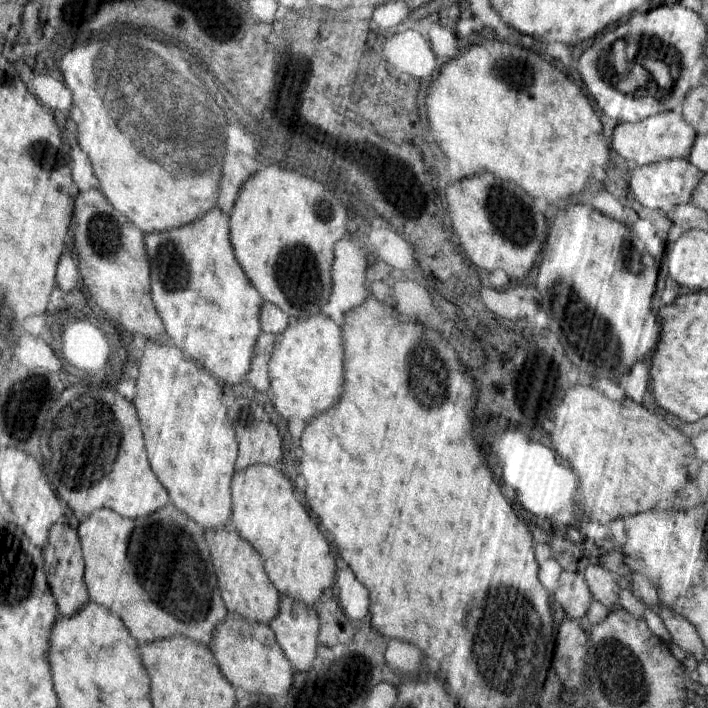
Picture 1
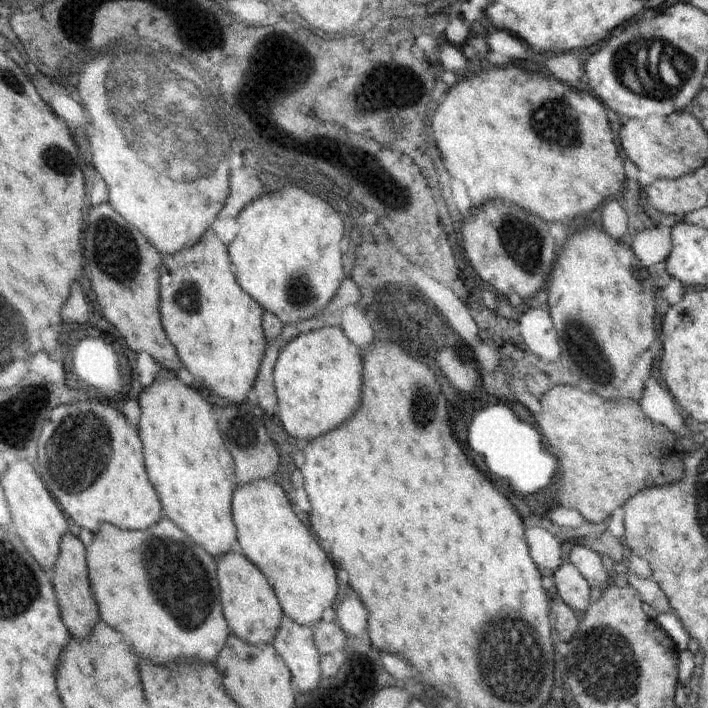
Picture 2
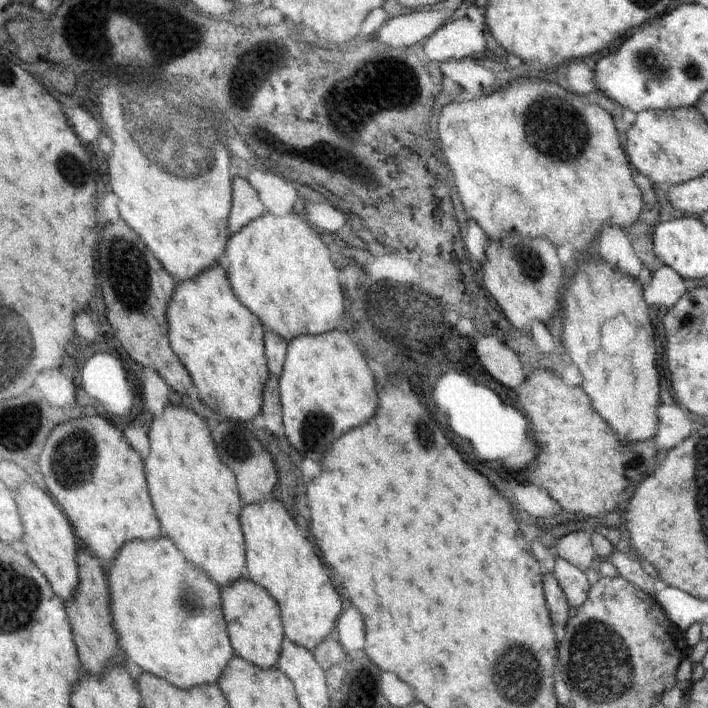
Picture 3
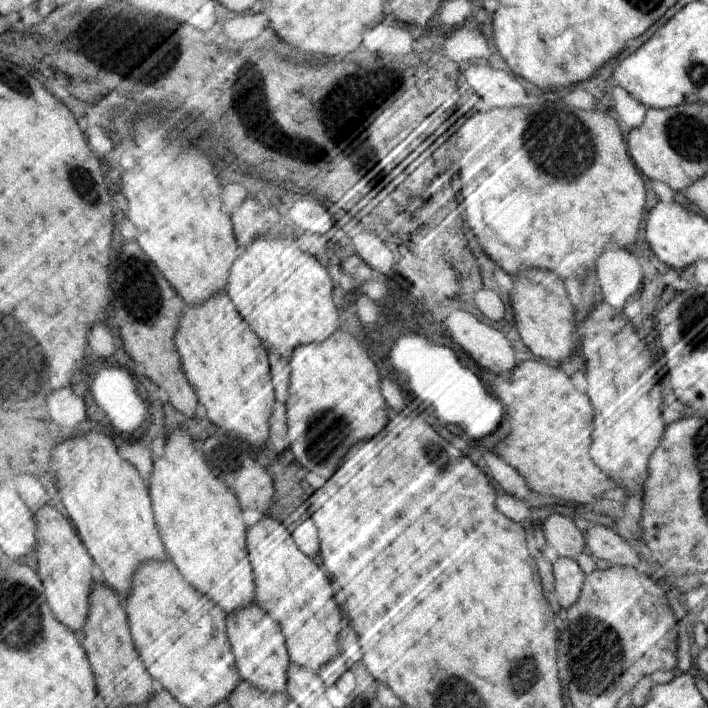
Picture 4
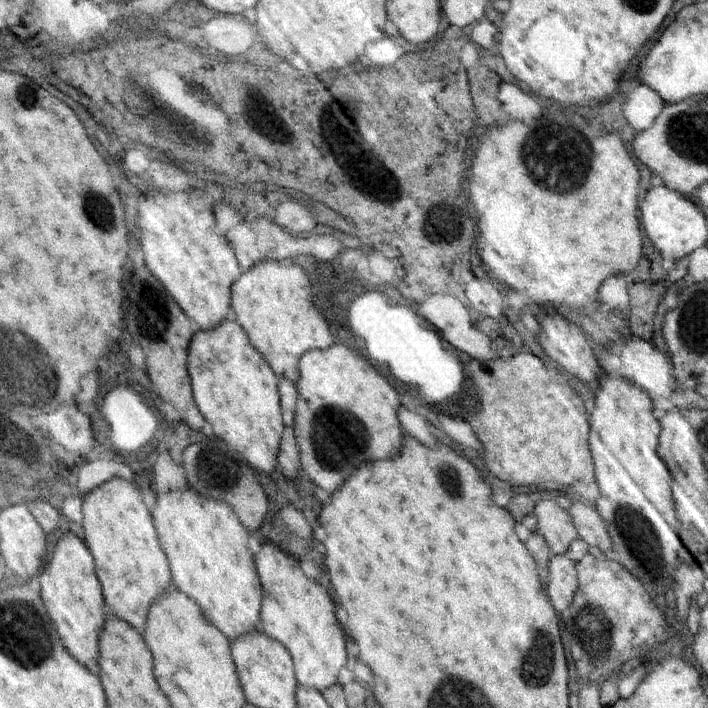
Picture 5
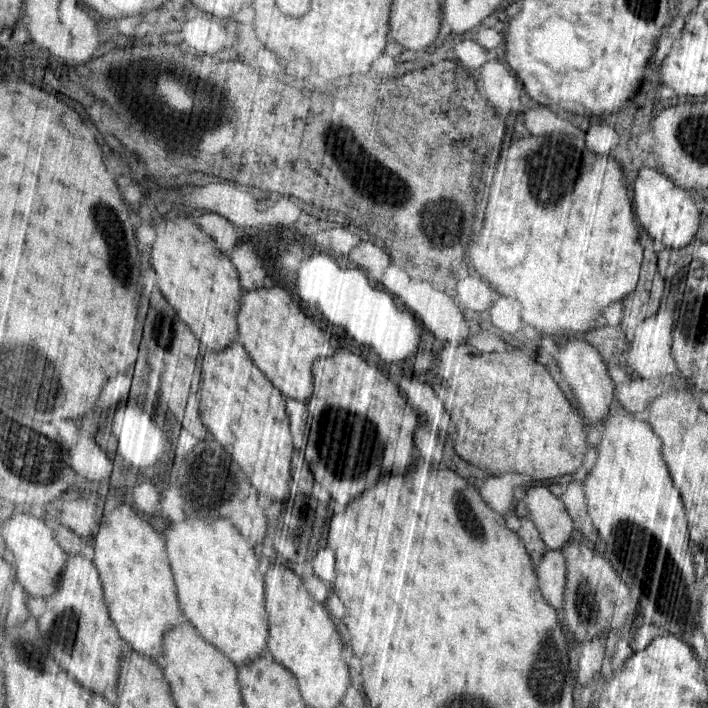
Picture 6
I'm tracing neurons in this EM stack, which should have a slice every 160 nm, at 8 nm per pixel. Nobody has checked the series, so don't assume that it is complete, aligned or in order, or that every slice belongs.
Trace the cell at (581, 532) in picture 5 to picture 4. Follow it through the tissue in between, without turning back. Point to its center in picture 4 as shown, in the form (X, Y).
(601, 542)

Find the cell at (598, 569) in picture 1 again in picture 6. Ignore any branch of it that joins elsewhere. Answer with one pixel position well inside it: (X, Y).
(549, 512)

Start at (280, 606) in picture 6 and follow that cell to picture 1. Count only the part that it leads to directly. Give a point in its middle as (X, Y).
(295, 555)

